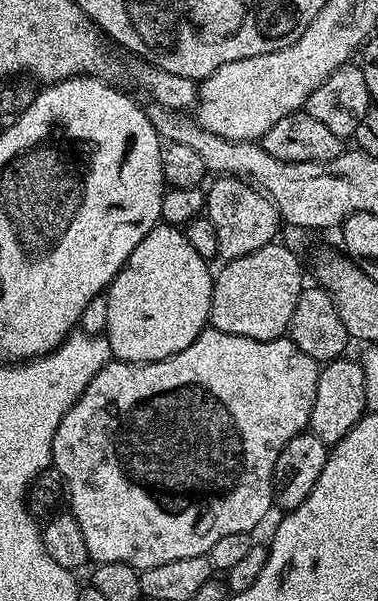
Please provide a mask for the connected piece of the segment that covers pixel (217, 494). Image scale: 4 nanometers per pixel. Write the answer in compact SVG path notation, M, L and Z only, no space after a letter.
M206 329L193 343L186 345L186 349L182 349L182 353L174 353L162 361L154 361L153 363L122 363L113 361L106 364L98 373L94 373L94 377L90 381L90 385L86 385L82 397L78 397L78 401L66 413L66 417L62 417L62 421L54 433L54 441L52 442L52 466L56 467L60 476L64 478L66 499L67 502L72 502L70 514L78 521L78 529L82 529L82 537L86 537L86 549L88 550L89 560L93 564L118 561L119 563L125 563L126 565L135 567L137 571L142 572L150 569L154 565L166 565L166 561L182 561L182 557L207 555L210 549L214 549L214 544L221 537L227 537L230 533L255 532L255 527L267 517L268 510L273 510L276 462L282 453L282 449L286 449L286 441L290 441L294 436L300 434L301 431L308 427L310 409L314 409L314 393L318 393L320 368L321 364L310 357L306 357L306 353L302 353L302 349L298 349L298 345L294 345L291 338L281 337L271 339L270 341L254 341L250 337L234 337L230 333L222 333L215 329Z

